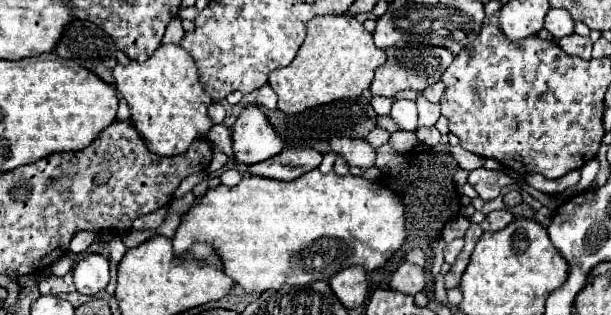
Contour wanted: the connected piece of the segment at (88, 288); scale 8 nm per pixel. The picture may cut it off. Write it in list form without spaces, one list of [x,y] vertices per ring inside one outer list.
[[[92,254],[74,268],[74,286],[76,292],[80,294],[94,296],[96,292],[104,290],[108,282],[110,282],[108,258],[102,254]]]

